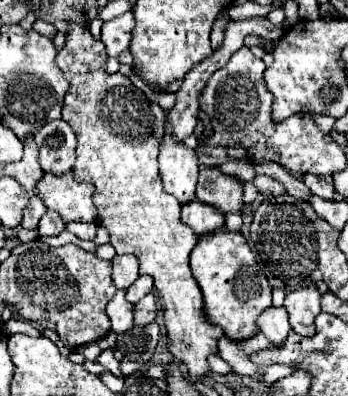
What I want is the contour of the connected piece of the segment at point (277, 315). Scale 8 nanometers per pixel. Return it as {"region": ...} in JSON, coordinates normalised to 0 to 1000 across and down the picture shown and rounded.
{"region":[[[770,775],[741,801],[741,826],[764,846],[764,856],[787,871],[810,871],[833,841],[828,790],[816,775]]]}

